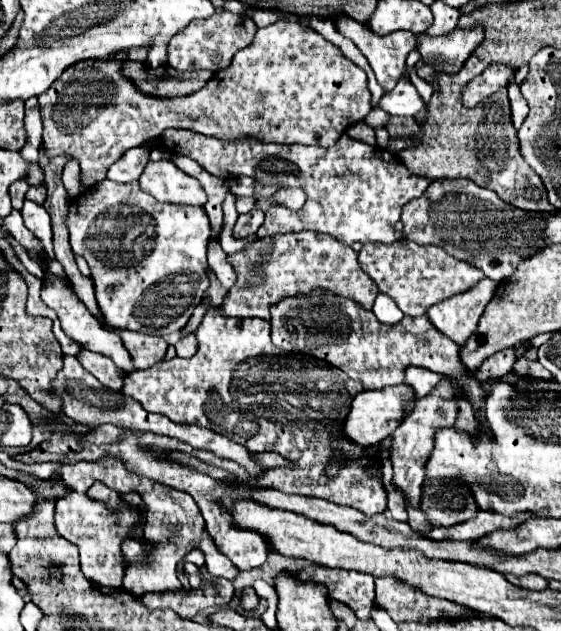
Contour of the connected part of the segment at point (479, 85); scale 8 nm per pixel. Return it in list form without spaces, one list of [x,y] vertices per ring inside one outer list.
[[[494,64],[488,70],[484,70],[478,78],[472,78],[466,88],[464,88],[464,106],[472,108],[476,106],[480,100],[484,100],[486,96],[494,94],[498,88],[510,84],[510,80],[514,78],[514,70],[510,70],[504,64]]]

